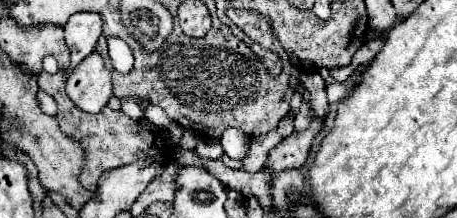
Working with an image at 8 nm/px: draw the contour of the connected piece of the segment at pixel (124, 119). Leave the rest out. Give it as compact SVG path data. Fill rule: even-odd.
M59 70L57 74L47 74L47 94L55 98L59 112L57 112L57 120L61 130L79 140L85 148L87 148L87 162L83 168L83 174L79 176L81 184L87 186L87 190L97 192L97 180L103 172L123 166L131 160L142 160L152 157L160 157L169 154L165 152L169 145L164 139L163 132L159 128L155 128L147 118L143 120L131 120L127 114L123 114L121 110L111 110L109 106L105 106L99 114L89 114L79 110L71 98L67 98L65 94L65 80L69 78L69 74L65 70Z

